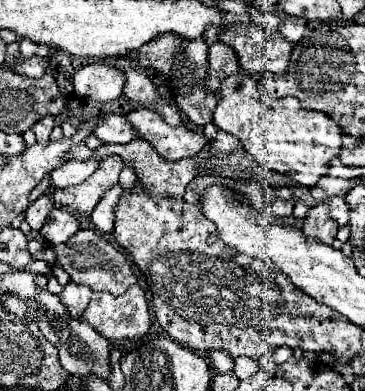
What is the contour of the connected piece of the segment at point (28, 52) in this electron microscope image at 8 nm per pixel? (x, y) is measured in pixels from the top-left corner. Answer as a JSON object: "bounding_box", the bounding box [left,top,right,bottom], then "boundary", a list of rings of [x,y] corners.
{"bounding_box":[20,40,48,60],"boundary":[[[20,40],[20,52],[26,60],[32,56],[48,56],[48,48],[42,48],[38,44],[30,44],[30,40]]]}

